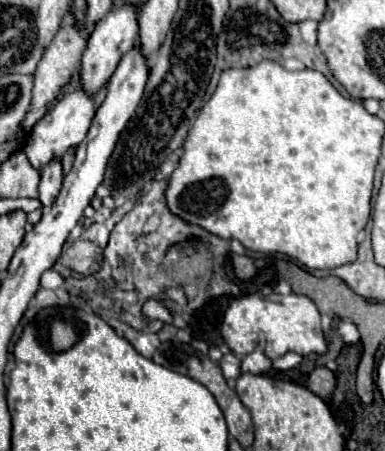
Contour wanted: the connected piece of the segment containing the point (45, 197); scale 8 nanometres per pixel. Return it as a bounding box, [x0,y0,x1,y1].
[38,160,62,206]

